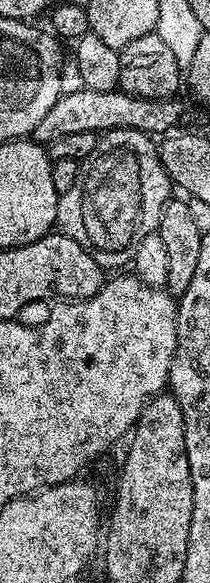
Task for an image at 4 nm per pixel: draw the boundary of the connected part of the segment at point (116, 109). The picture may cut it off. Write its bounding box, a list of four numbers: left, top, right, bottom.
[31,88,184,143]

